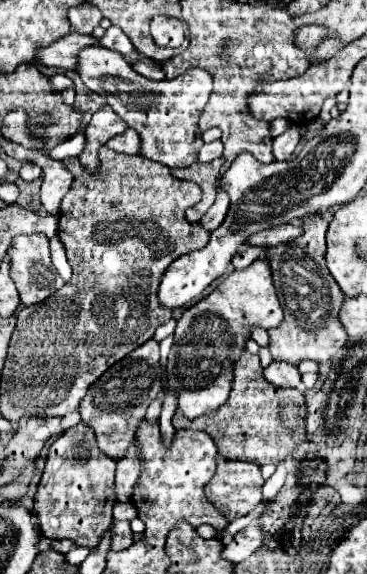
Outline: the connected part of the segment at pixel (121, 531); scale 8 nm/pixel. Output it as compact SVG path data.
M114 521L114 527L112 527L112 547L114 551L120 551L120 549L126 549L134 543L134 533L130 529L130 523L128 521Z

